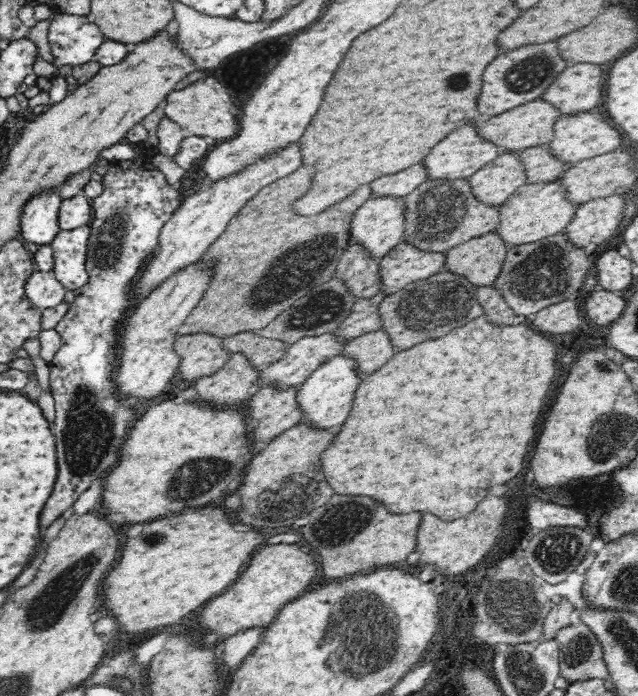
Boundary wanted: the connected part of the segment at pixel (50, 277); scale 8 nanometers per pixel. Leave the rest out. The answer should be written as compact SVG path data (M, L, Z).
M36 270L26 284L29 300L36 307L46 310L64 302L67 288L55 278L54 273L44 273Z

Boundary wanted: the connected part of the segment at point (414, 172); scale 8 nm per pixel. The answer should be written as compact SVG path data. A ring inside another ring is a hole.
M418 163L408 168L399 170L398 172L388 174L388 176L380 176L378 180L372 182L374 194L394 194L407 195L417 186L426 182L430 177L430 169L426 163Z

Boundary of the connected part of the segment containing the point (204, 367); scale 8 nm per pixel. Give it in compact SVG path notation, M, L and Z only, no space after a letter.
M216 332L179 334L178 353L182 355L180 376L183 380L196 380L199 376L216 372L226 364L234 352L225 347L225 337Z

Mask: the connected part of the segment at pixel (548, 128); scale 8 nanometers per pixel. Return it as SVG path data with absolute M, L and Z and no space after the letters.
M542 96L511 108L509 111L491 116L489 120L481 123L481 133L498 143L503 151L522 152L525 148L552 142L557 133L557 122L562 115L562 109L557 104L550 103L548 99Z

